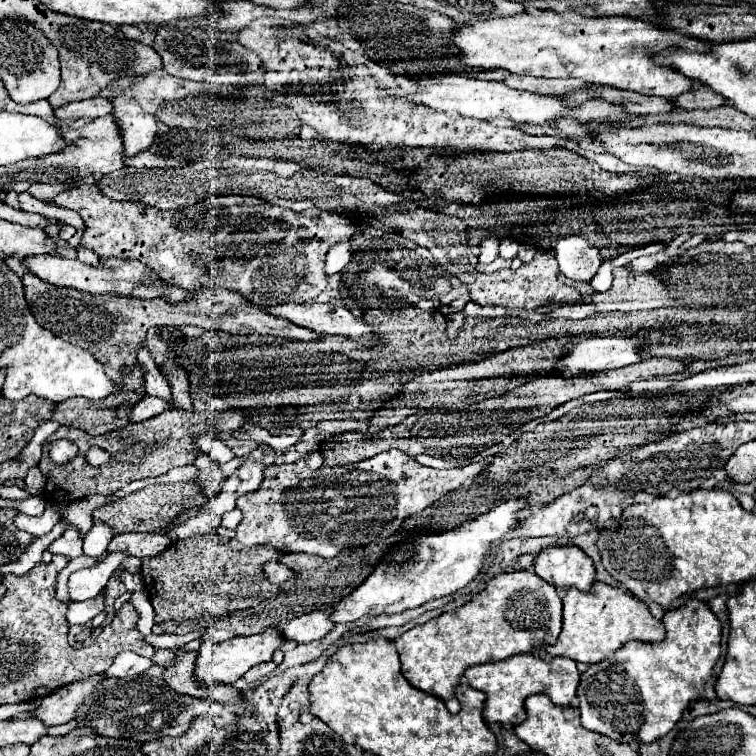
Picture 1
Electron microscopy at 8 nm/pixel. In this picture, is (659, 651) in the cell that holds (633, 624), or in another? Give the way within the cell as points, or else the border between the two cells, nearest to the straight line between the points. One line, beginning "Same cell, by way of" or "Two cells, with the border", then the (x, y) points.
Two cells, with the border (590, 665), (605, 660), (629, 641), (661, 642), (666, 635), (665, 626), (661, 620)

